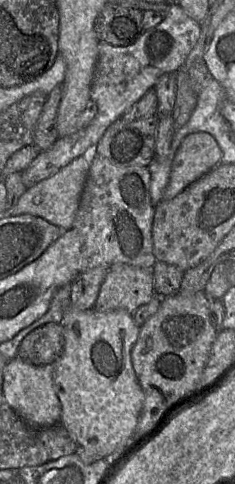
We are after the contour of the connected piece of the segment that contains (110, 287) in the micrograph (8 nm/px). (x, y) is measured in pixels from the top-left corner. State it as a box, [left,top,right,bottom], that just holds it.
[93,263,154,315]

